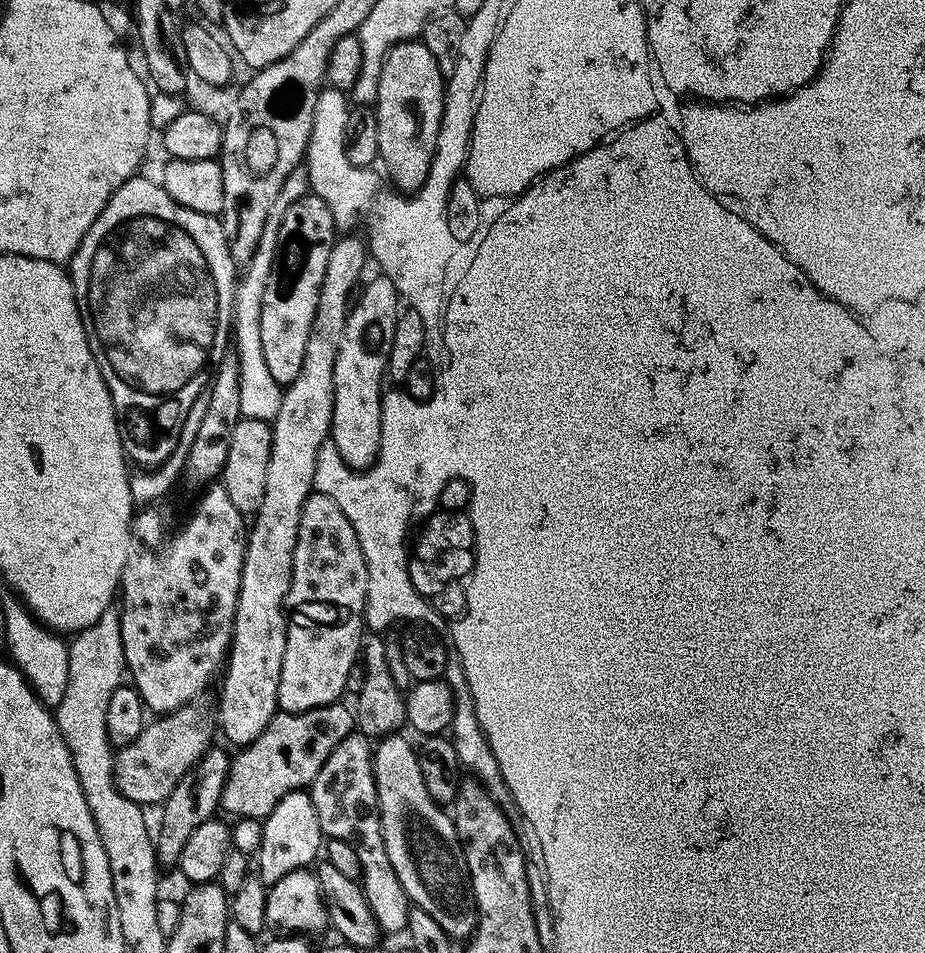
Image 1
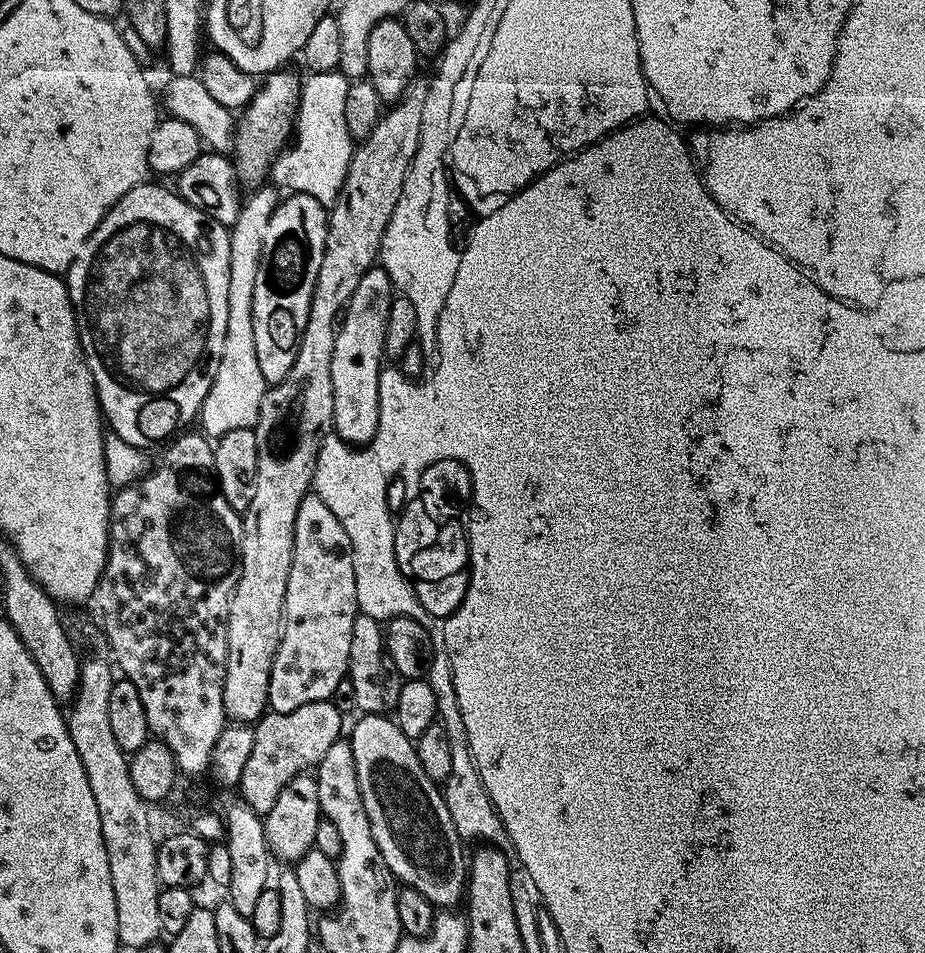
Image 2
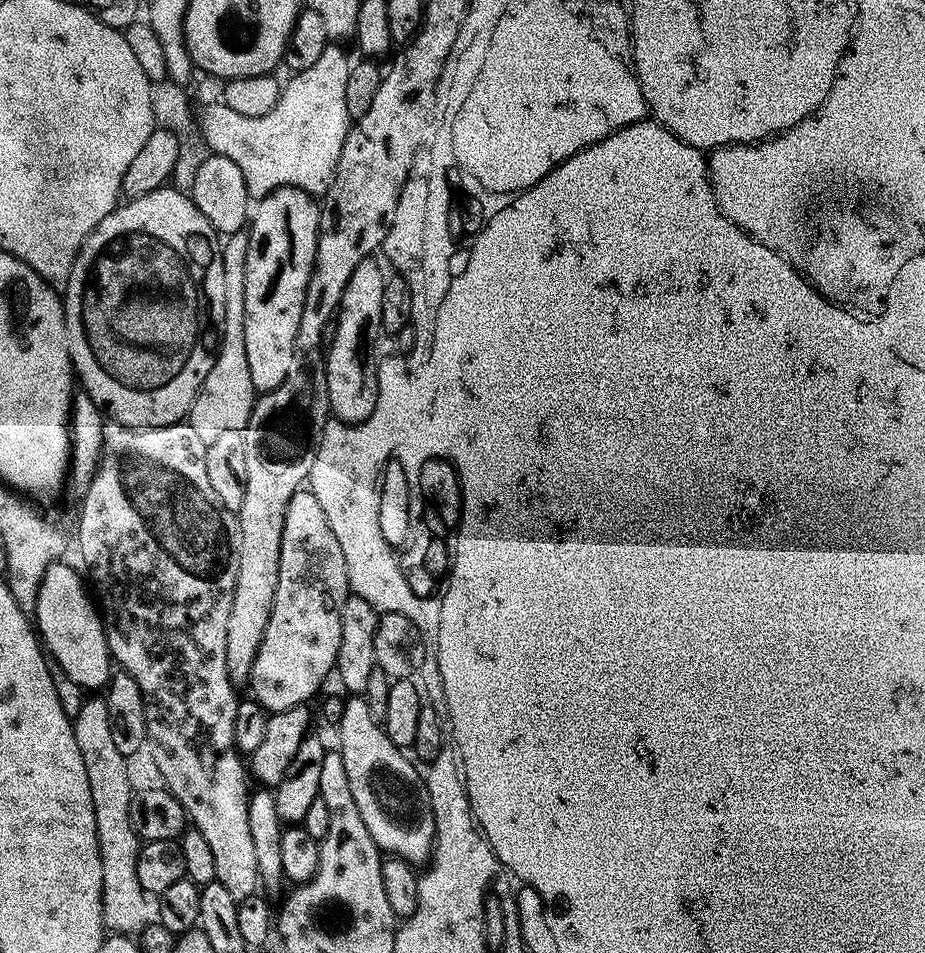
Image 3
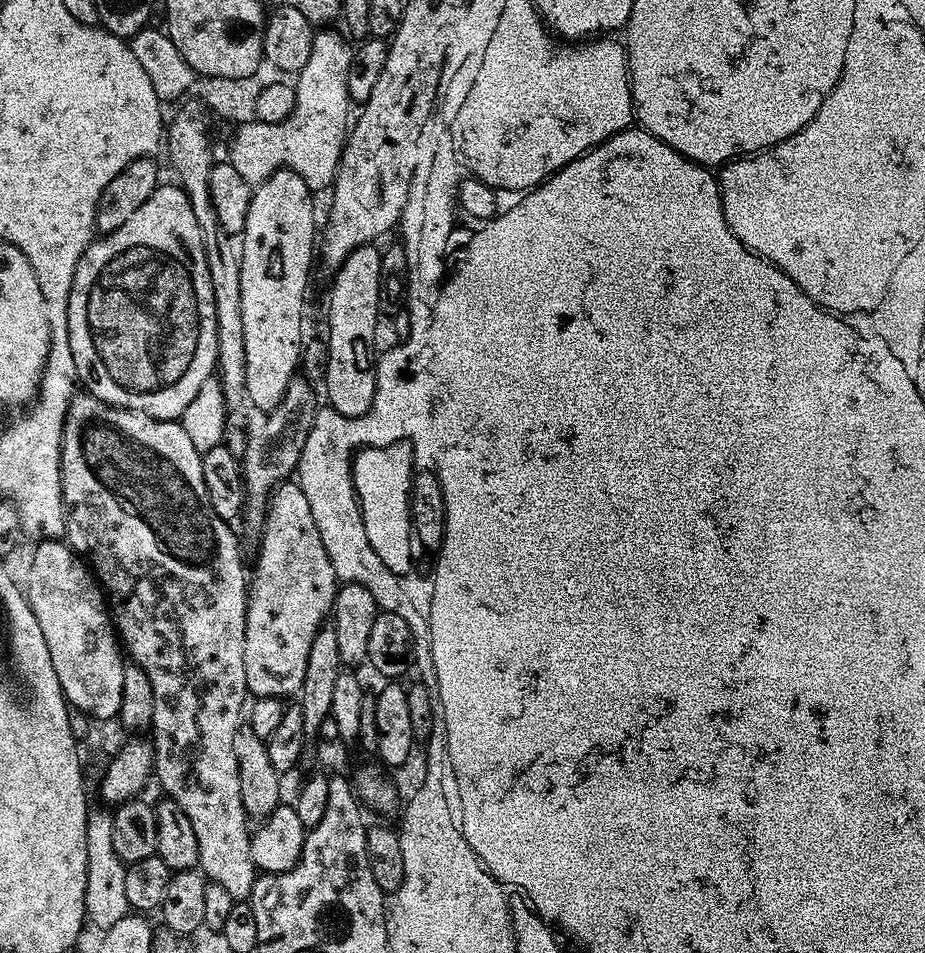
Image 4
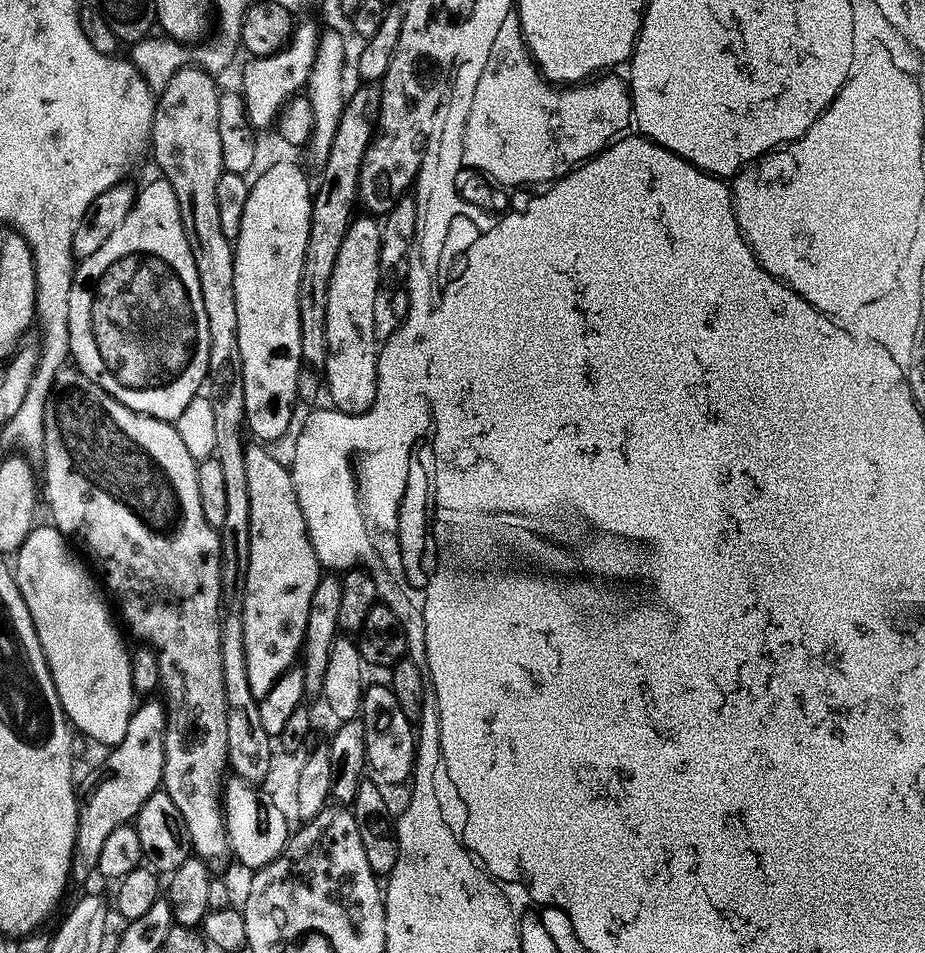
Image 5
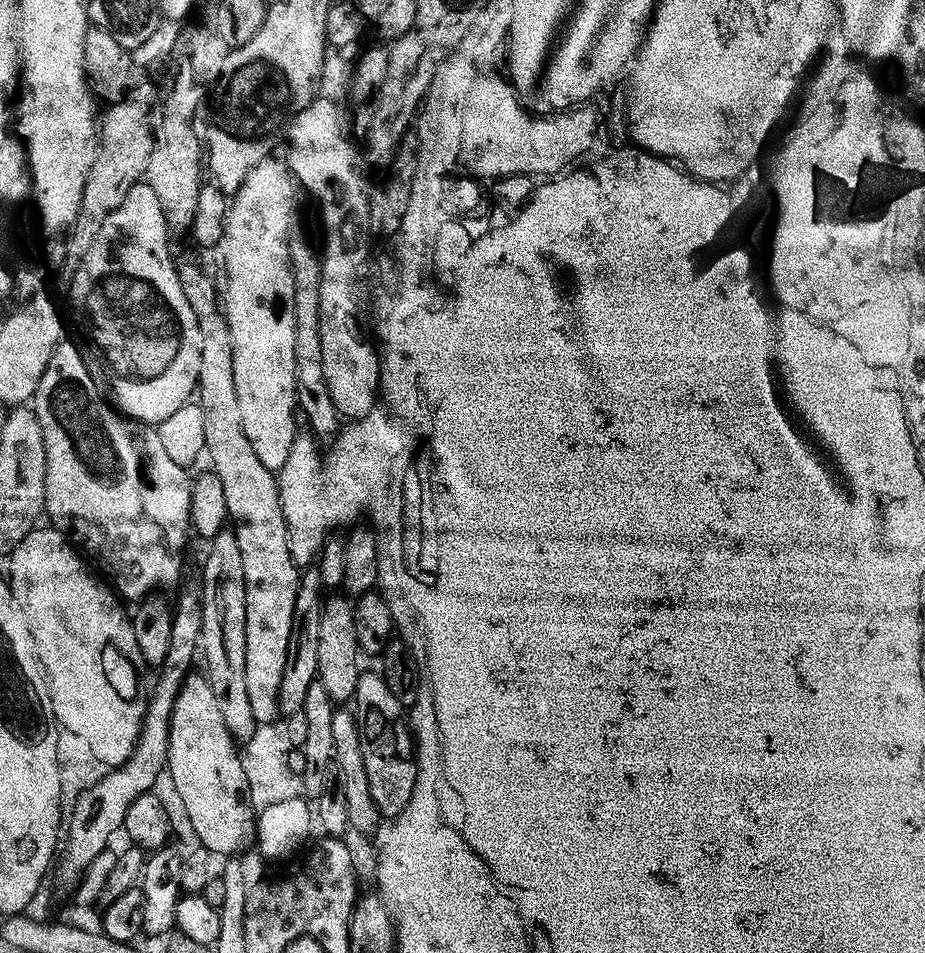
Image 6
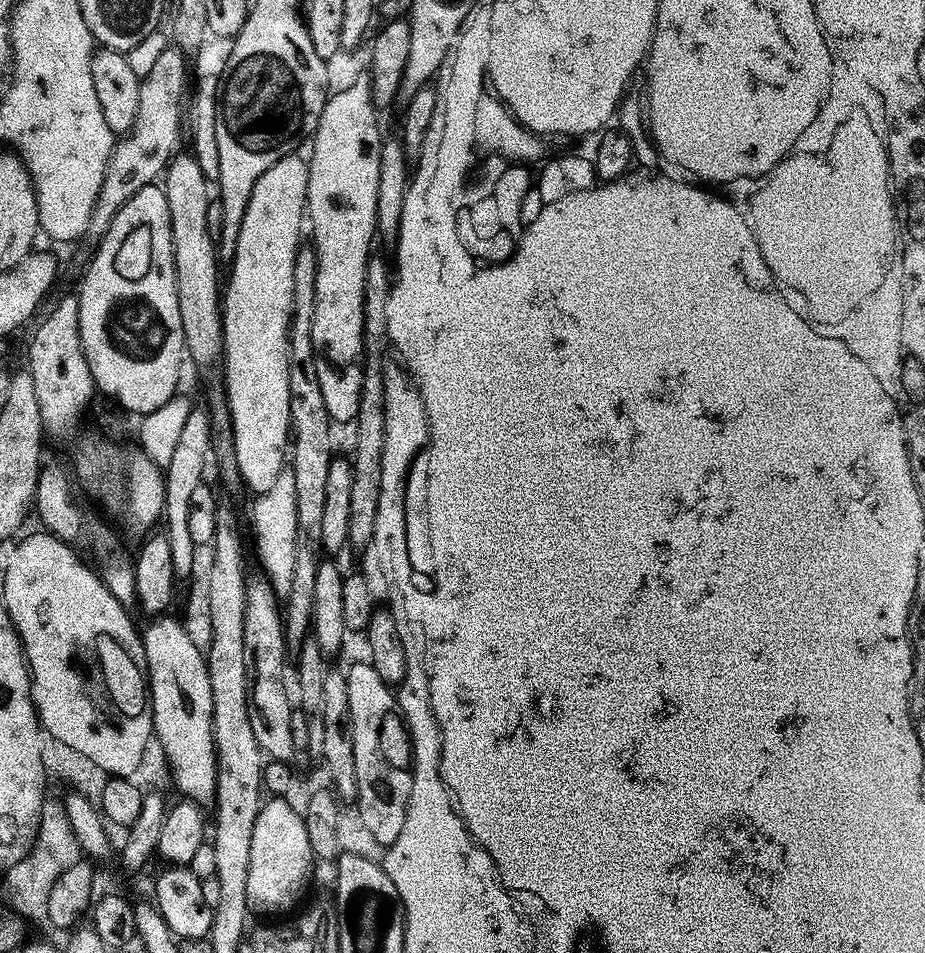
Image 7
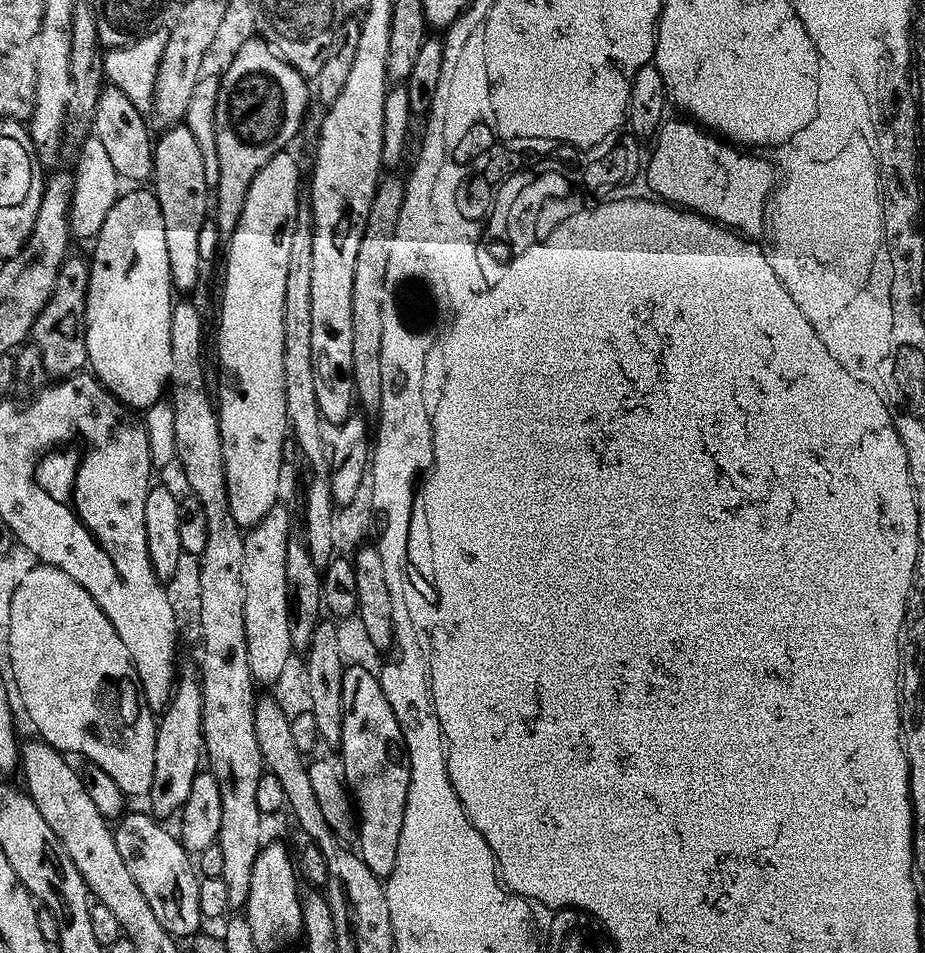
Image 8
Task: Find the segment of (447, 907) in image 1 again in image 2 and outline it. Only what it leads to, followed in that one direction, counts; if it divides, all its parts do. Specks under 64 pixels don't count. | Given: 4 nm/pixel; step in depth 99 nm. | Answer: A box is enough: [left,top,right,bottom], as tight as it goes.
[350,714,470,910]

